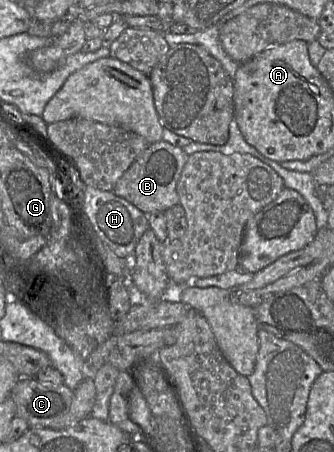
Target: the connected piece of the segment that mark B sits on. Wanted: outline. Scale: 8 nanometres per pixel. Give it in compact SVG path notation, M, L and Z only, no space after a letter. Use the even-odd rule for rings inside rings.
M165 141L151 144L119 178L112 192L146 215L152 212L165 212L179 204L176 186L188 156L182 148Z

